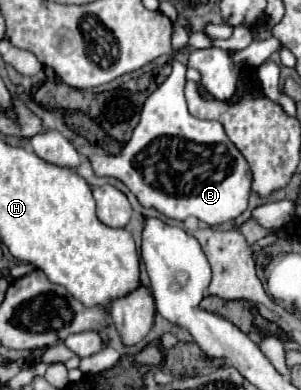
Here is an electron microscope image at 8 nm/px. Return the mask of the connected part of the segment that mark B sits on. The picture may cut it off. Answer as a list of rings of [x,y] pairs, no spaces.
[[[175,60],[173,62],[173,72],[169,78],[145,100],[143,112],[141,112],[141,122],[137,124],[131,140],[127,146],[121,150],[117,156],[103,156],[95,154],[91,144],[79,136],[71,136],[71,142],[77,146],[79,154],[87,156],[93,164],[93,170],[97,176],[113,176],[121,180],[145,208],[155,208],[167,218],[173,220],[185,220],[189,216],[197,216],[199,220],[207,222],[209,226],[217,226],[229,220],[235,220],[247,210],[249,194],[251,194],[251,168],[243,154],[235,148],[235,144],[227,138],[223,126],[215,120],[199,120],[189,114],[187,102],[185,102],[185,66]]]

